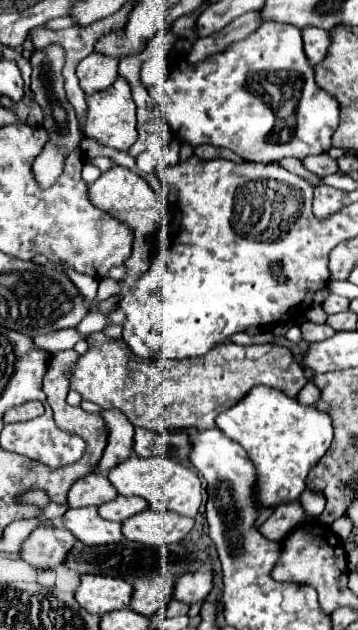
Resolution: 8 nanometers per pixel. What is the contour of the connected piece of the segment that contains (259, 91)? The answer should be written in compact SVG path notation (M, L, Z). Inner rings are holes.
M263 22L244 41L230 45L224 53L208 57L196 65L188 65L182 57L170 59L170 75L162 83L148 89L156 105L166 115L174 137L179 142L224 147L240 155L244 161L274 163L282 157L304 159L308 155L326 153L332 133L338 127L340 105L314 81L314 69L302 47L302 35L294 25Z

